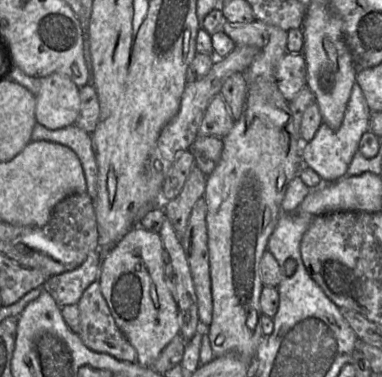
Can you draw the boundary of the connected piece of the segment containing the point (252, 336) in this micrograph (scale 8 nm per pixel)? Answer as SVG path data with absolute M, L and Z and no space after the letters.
M259 20L250 23L224 21L221 31L236 45L254 45L258 54L244 72L247 81L247 99L241 117L234 122L231 131L222 138L223 151L220 161L206 178L204 200L207 205L206 226L208 235L211 293L213 301L212 321L208 337L214 357L235 353L249 361L256 360L258 347L266 337L262 333L260 295L263 289L260 262L267 249L268 240L282 213L282 202L289 183L298 176L304 166L301 136L295 133L293 118L287 102L276 81L278 63L287 51L288 32Z

